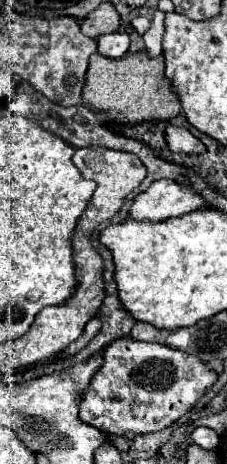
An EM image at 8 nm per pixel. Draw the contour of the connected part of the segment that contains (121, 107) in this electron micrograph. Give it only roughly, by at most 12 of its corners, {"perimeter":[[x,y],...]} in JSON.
{"perimeter":[[95,52],[83,104],[107,120],[169,120],[163,54]]}

